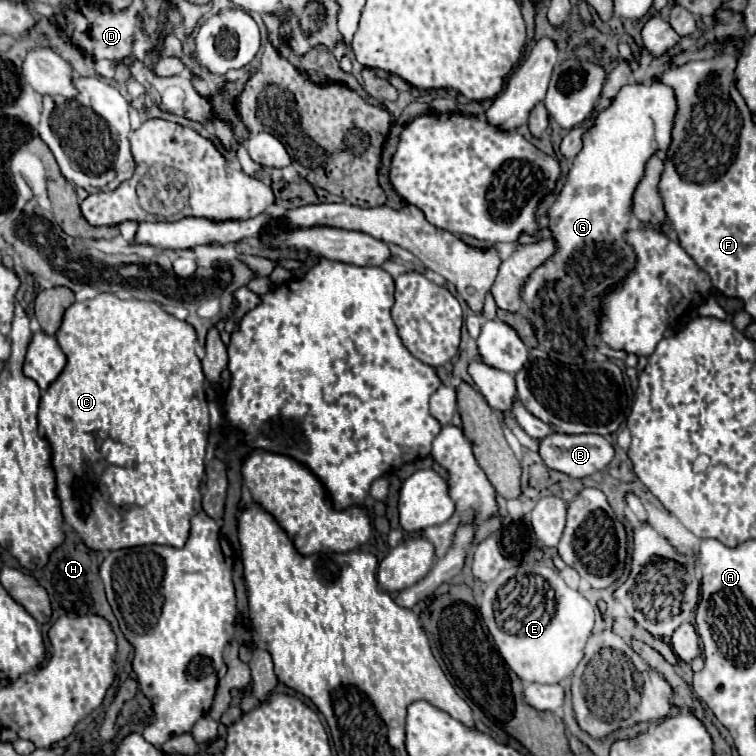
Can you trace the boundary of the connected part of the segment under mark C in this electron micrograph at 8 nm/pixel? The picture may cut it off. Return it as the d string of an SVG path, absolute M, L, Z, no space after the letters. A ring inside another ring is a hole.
M100 294L92 300L74 302L62 320L60 330L56 332L56 340L66 354L68 362L62 374L56 378L54 384L42 394L38 422L40 430L48 438L52 446L52 466L56 472L56 496L62 506L64 522L82 538L82 542L94 552L106 550L120 550L120 548L134 548L144 544L168 544L182 548L188 532L190 532L190 518L202 508L200 496L200 480L204 476L204 456L208 446L208 432L210 432L210 414L204 394L204 372L202 364L196 356L196 332L188 322L182 322L168 314L160 304L148 300L120 300L114 294Z

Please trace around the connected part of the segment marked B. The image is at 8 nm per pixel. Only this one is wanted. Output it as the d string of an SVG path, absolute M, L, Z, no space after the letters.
M552 432L540 440L540 456L552 470L572 478L586 478L604 470L614 458L612 444L598 434L567 435Z

